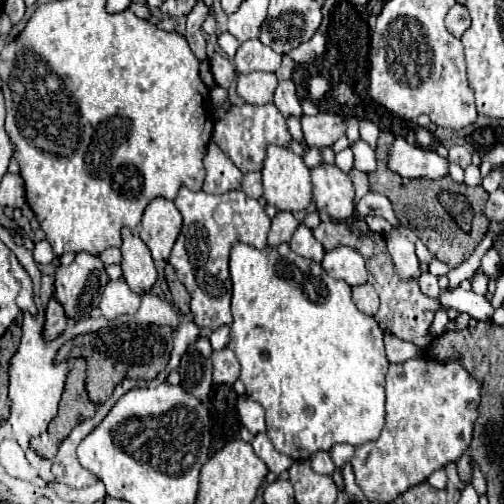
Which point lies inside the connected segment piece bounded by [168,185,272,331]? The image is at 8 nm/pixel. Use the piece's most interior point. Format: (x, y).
(200, 255)

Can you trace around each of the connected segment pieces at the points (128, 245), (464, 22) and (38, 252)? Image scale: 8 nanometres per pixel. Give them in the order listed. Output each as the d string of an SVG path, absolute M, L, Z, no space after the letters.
M126 227L122 229L122 273L126 283L138 295L144 295L156 281L156 267L150 257L146 243L132 235Z
M456 3L456 5L448 11L448 15L446 15L446 27L448 27L448 31L450 31L454 37L460 37L460 35L470 27L470 23L472 23L470 13L468 13L468 9L466 9L464 5L460 5L460 3Z
M38 241L36 247L34 247L34 261L46 265L46 263L50 263L52 259L54 259L54 253L52 253L50 243L48 243L48 241Z

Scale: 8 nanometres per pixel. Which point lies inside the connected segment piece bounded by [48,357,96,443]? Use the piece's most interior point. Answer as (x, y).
(75, 401)

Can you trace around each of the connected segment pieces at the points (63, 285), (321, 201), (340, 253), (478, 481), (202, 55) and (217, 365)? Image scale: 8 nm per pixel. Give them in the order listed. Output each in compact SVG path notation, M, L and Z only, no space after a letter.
M78 253L68 267L56 269L54 299L64 307L70 321L80 321L98 307L106 283L104 263L90 253Z
M320 163L312 169L312 185L312 201L318 207L318 211L326 211L330 217L350 223L354 231L368 233L368 227L362 219L354 223L354 187L344 171L340 171L336 165Z
M346 245L326 251L326 255L322 259L322 267L326 269L326 273L330 277L344 279L350 287L366 283L366 277L368 277L360 251L346 247Z
M470 459L470 465L472 465L472 485L474 485L474 489L476 489L478 495L484 495L484 491L486 491L486 481L484 481L484 477L482 477L482 473L480 473L480 467L476 465L474 459Z
M198 1L194 11L190 11L188 23L186 23L186 39L200 63L206 61L206 39L202 35L202 21L206 15L208 15L208 7L202 1Z
M228 347L222 351L212 353L212 365L214 365L214 383L216 385L232 385L240 375L240 363Z

